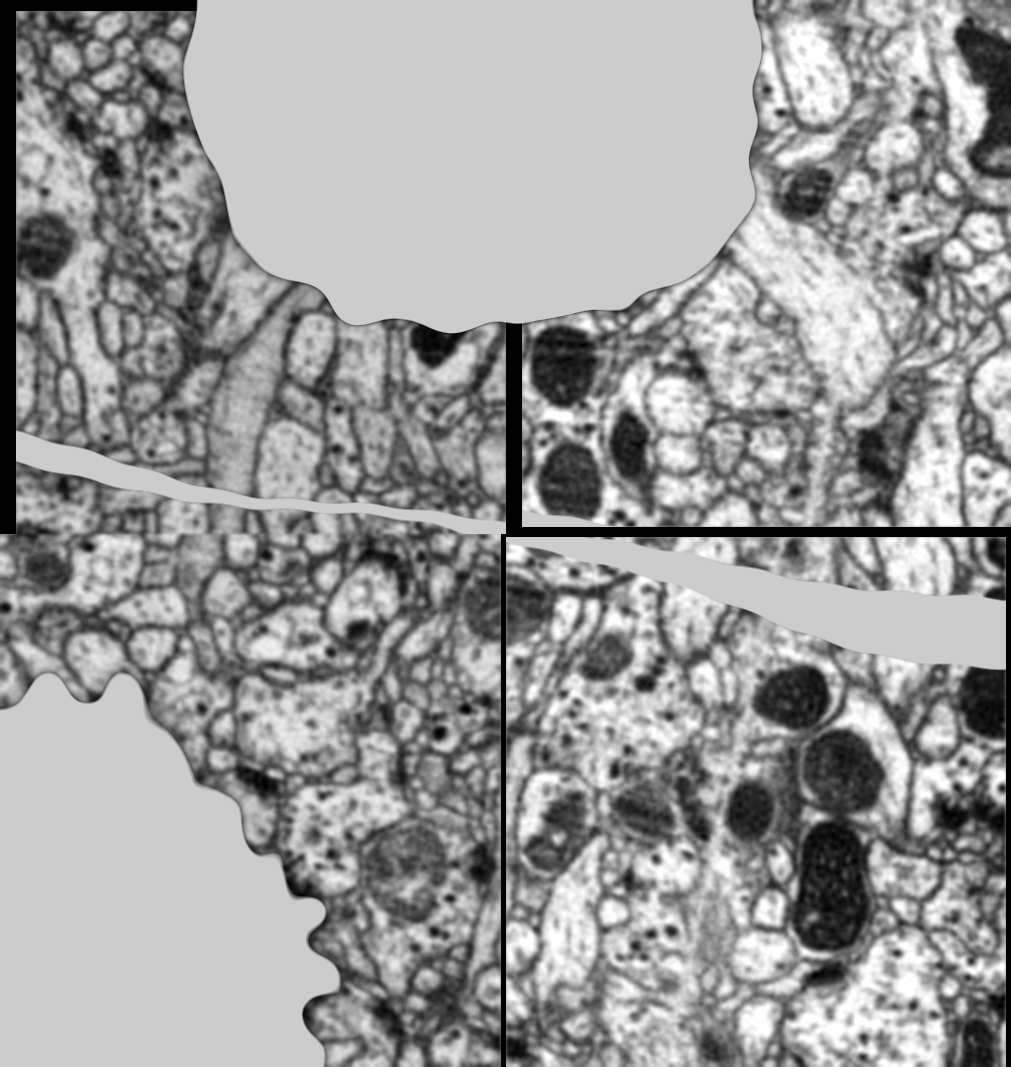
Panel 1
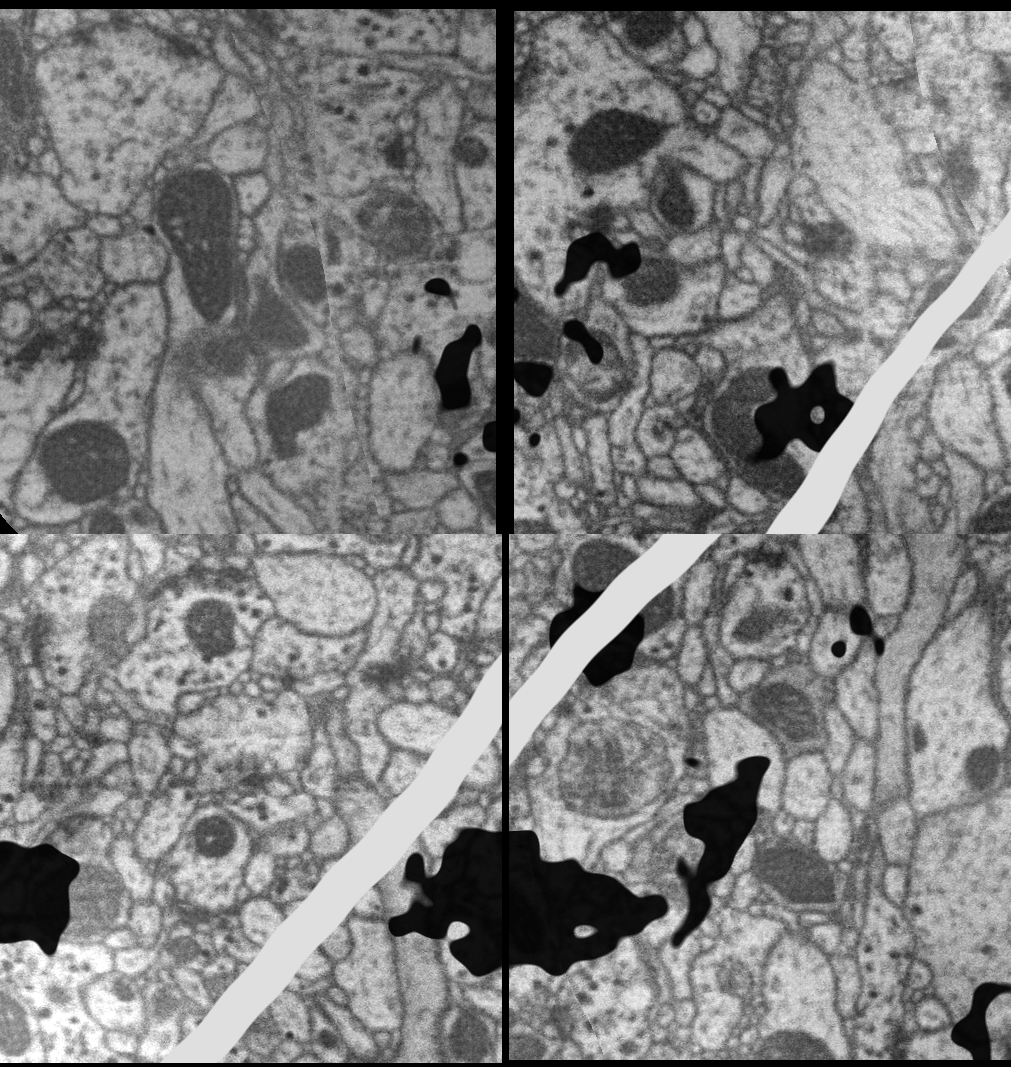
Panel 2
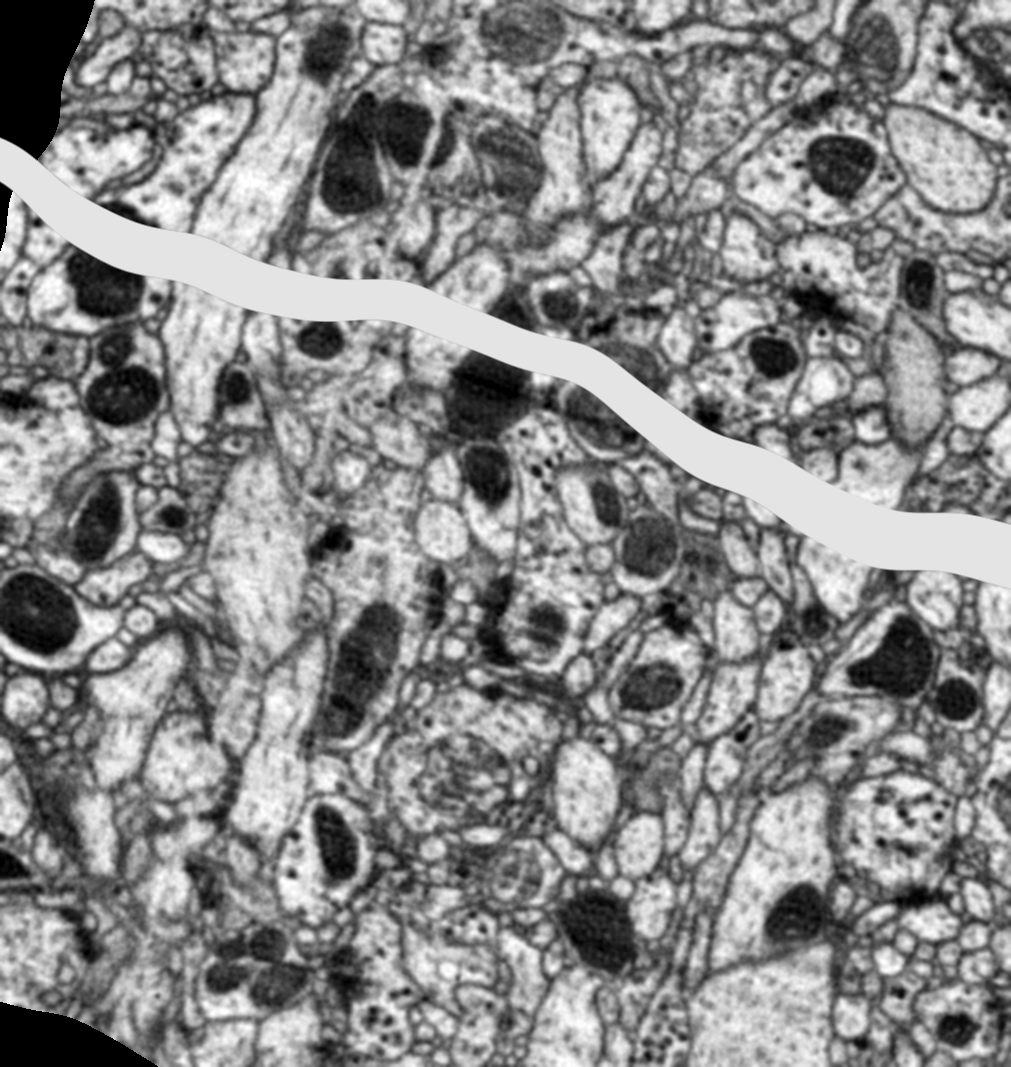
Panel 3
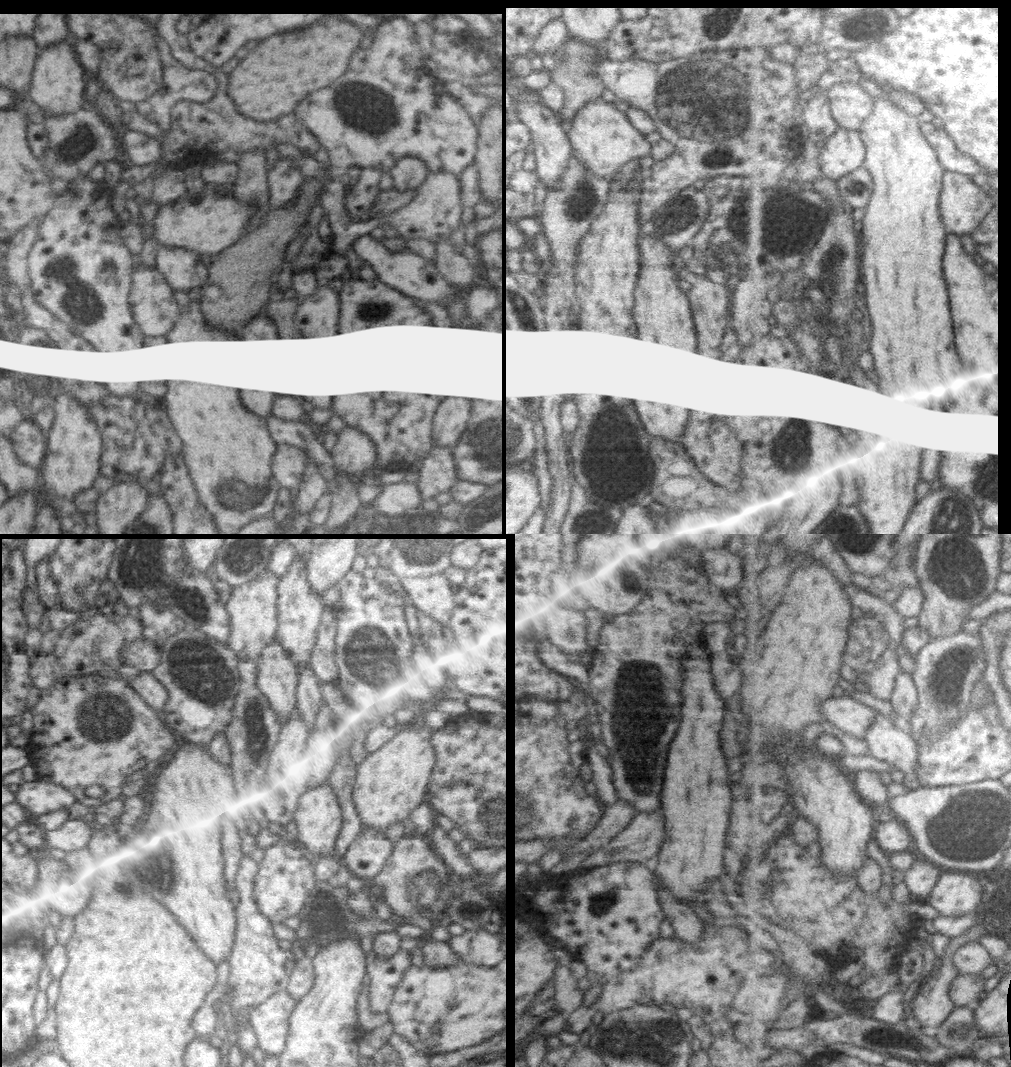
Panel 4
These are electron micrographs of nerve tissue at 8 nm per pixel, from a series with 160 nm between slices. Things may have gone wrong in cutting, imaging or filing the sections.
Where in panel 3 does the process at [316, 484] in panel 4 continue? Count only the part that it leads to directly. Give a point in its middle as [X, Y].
[775, 567]

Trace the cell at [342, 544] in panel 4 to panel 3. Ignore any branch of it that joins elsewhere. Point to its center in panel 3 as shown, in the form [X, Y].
[737, 635]

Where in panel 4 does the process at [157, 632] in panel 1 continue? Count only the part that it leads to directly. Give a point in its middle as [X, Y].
[183, 271]

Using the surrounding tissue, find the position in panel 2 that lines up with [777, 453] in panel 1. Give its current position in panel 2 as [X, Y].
[902, 37]

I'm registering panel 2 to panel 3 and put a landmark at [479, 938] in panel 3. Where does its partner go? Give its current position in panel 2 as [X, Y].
[677, 916]

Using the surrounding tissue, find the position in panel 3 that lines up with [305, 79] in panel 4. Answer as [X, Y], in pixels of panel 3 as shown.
[914, 153]

